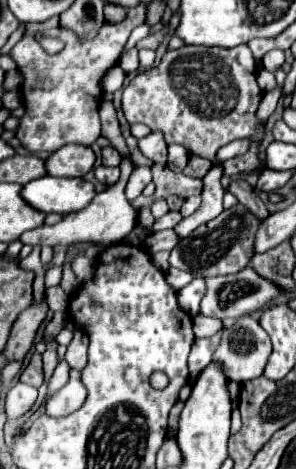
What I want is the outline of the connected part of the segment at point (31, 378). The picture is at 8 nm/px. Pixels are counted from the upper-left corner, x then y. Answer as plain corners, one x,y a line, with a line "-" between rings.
36,352
30,360
30,364
22,370
20,374
20,382
24,384
30,384
34,388
40,388
42,382
44,382
44,374
42,374
42,356

